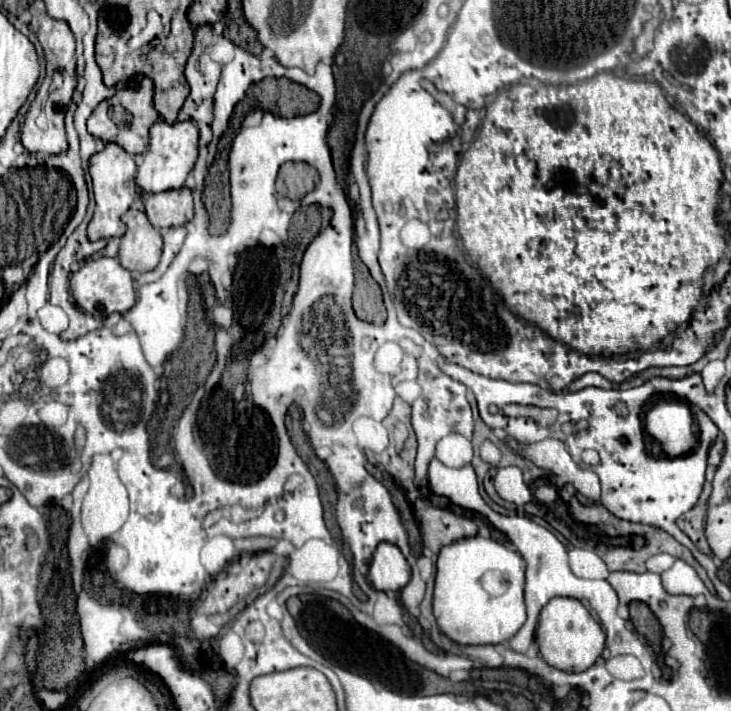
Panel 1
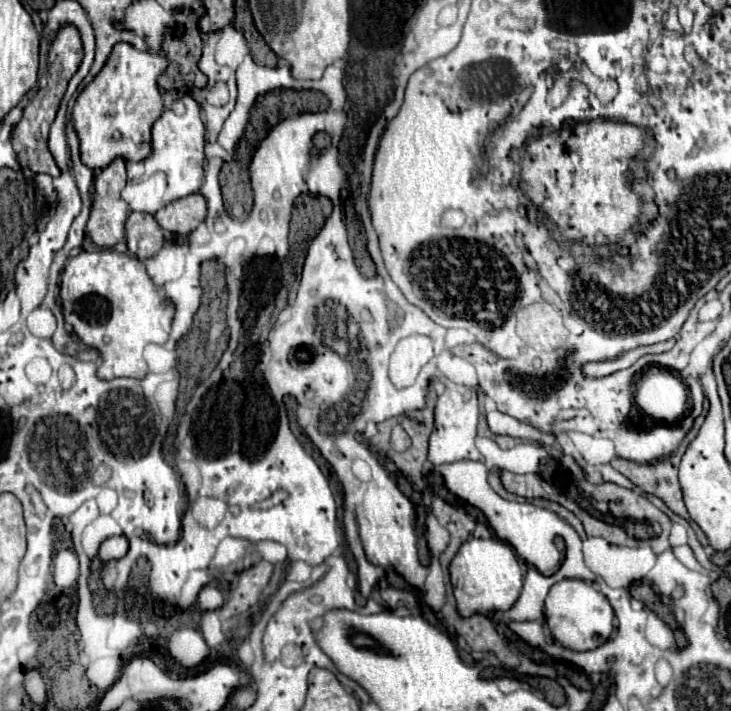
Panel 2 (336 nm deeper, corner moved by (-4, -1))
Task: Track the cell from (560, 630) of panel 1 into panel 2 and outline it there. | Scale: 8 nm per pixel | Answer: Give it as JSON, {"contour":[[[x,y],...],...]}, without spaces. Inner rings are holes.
{"contour":[[[562,580],[554,584],[546,598],[544,616],[552,638],[560,646],[576,652],[586,652],[602,646],[614,630],[614,610],[608,598],[594,584],[582,580]]]}

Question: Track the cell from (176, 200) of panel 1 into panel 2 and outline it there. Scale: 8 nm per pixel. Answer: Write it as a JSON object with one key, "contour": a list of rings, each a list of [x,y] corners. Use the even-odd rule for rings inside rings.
{"contour":[[[202,194],[178,198],[176,202],[160,208],[154,218],[164,230],[188,236],[206,218],[206,200]]]}

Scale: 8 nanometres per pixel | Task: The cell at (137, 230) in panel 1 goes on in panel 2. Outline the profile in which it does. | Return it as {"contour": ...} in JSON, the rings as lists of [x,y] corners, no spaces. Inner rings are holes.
{"contour":[[[132,212],[126,220],[126,240],[130,254],[146,260],[162,248],[164,234],[154,216],[144,212]]]}

